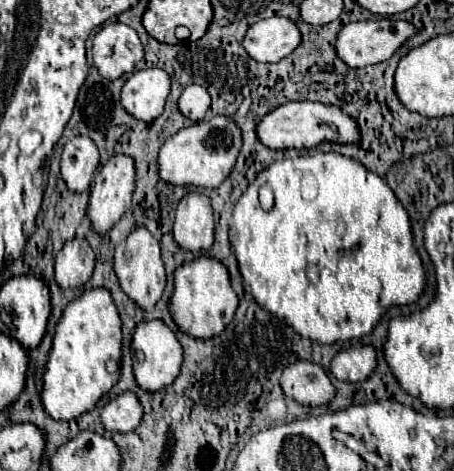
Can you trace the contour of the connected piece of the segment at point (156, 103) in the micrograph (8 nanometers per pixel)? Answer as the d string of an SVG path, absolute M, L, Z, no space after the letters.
M162 69L136 71L122 87L122 105L132 117L152 123L162 115L170 87L170 75Z

